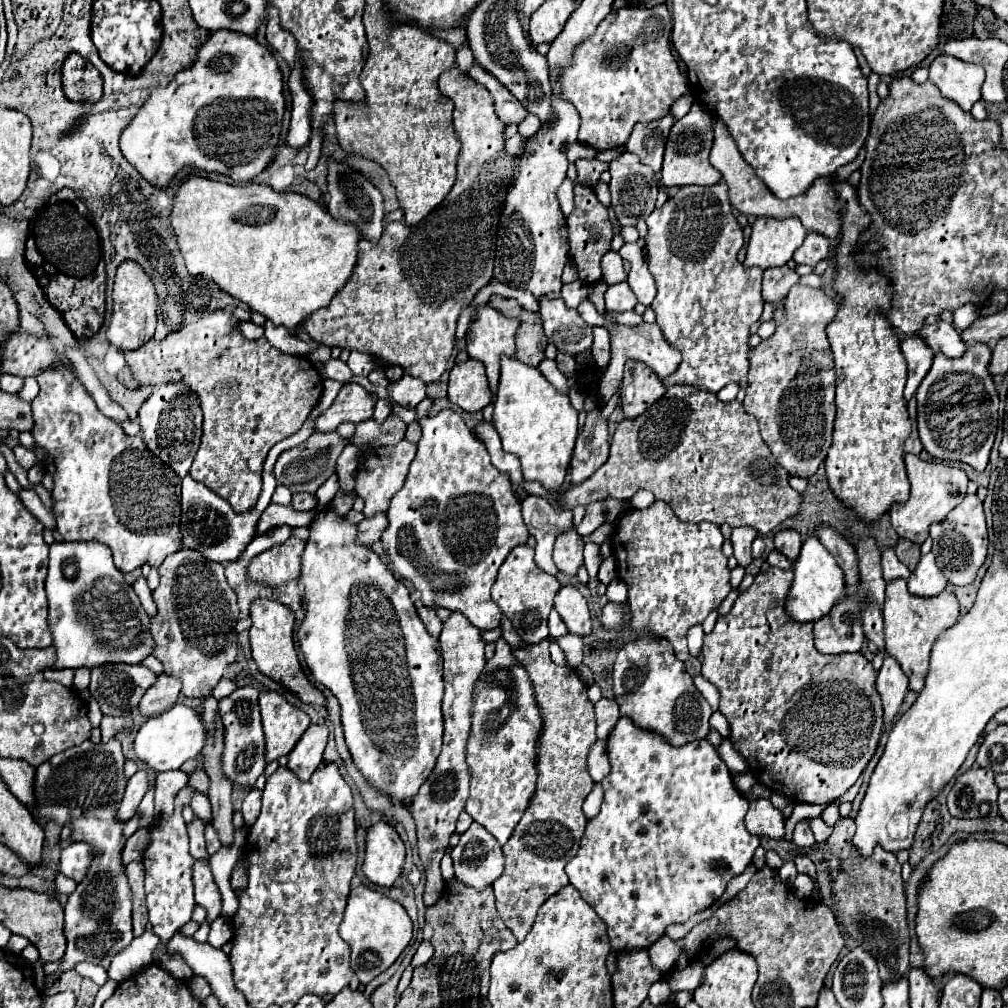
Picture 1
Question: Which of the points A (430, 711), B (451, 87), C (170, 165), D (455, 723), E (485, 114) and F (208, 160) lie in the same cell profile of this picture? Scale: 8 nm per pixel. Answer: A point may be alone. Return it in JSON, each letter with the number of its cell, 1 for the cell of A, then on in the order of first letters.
{"A":1,"B":2,"C":3,"D":4,"E":2,"F":3}

